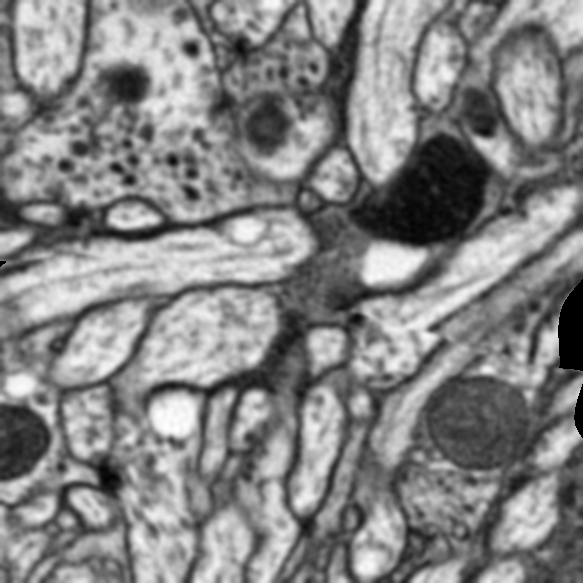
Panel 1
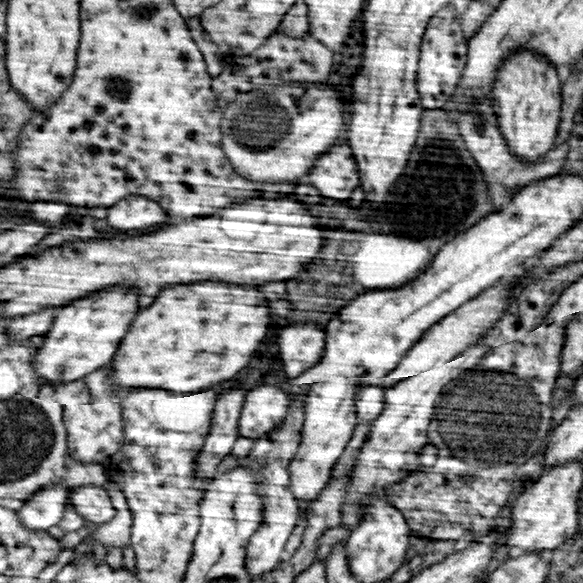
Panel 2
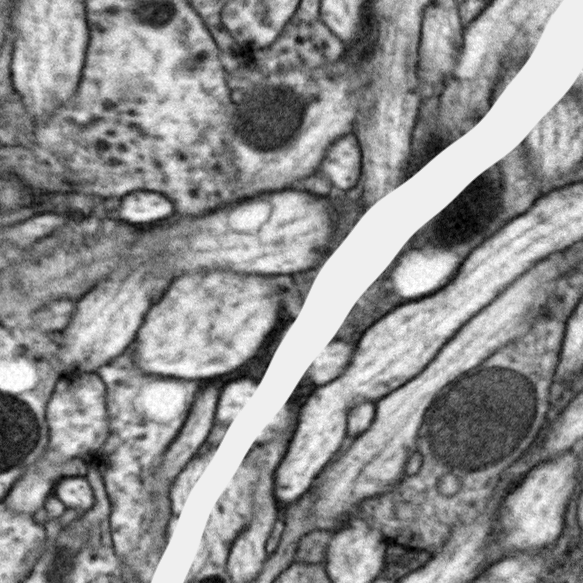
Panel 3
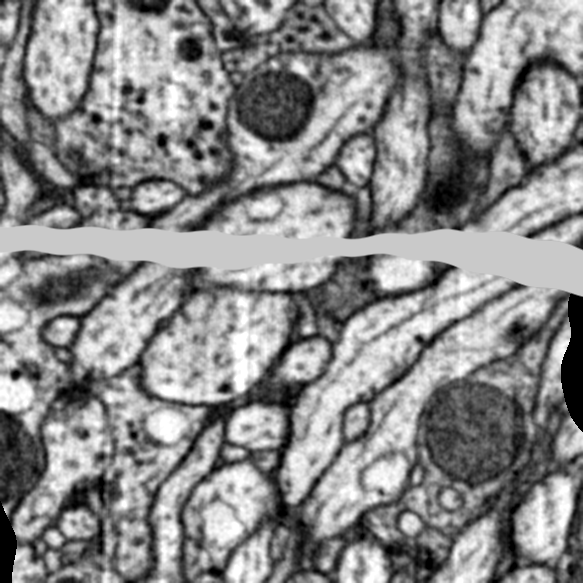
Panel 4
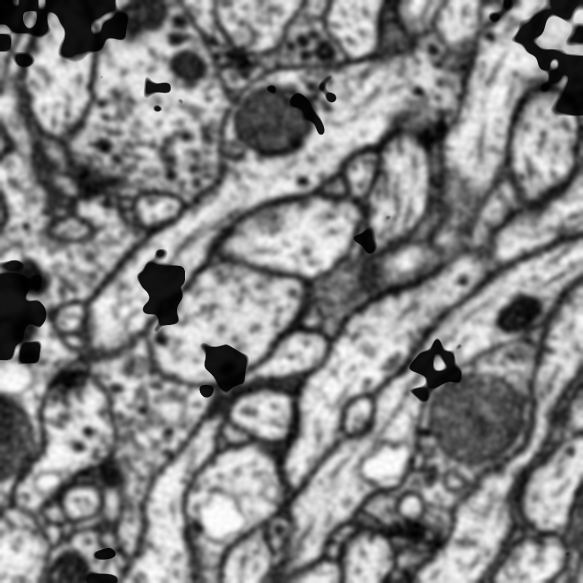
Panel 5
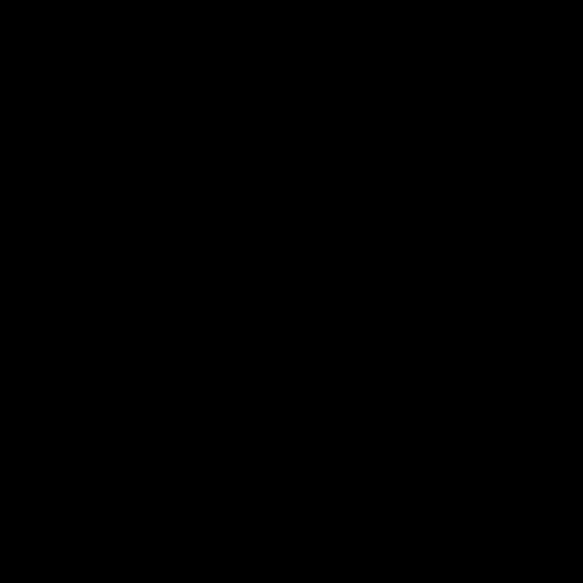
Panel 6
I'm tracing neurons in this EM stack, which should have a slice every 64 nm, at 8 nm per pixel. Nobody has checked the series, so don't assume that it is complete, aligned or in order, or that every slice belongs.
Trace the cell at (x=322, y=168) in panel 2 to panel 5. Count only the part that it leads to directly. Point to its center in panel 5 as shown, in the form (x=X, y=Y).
(x=359, y=177)

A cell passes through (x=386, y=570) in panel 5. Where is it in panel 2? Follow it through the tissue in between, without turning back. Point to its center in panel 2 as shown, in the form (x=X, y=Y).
(x=375, y=546)

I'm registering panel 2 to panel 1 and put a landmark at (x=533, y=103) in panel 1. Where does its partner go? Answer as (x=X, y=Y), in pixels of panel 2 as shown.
(x=529, y=106)

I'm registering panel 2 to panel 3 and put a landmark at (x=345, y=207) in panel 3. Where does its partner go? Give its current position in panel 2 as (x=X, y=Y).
(x=342, y=216)

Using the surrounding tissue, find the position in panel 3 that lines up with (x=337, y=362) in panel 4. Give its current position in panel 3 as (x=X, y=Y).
(x=352, y=367)

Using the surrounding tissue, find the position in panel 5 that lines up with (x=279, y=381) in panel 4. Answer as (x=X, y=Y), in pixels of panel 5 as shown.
(x=280, y=367)

